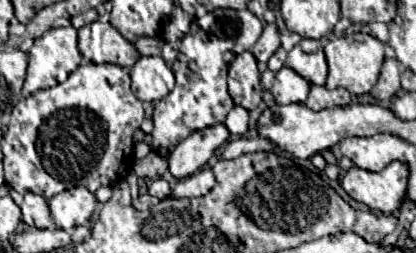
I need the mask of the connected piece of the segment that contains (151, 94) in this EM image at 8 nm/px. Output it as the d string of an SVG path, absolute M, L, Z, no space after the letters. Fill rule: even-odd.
M142 56L132 66L132 90L140 100L154 102L174 88L174 72L162 56Z

